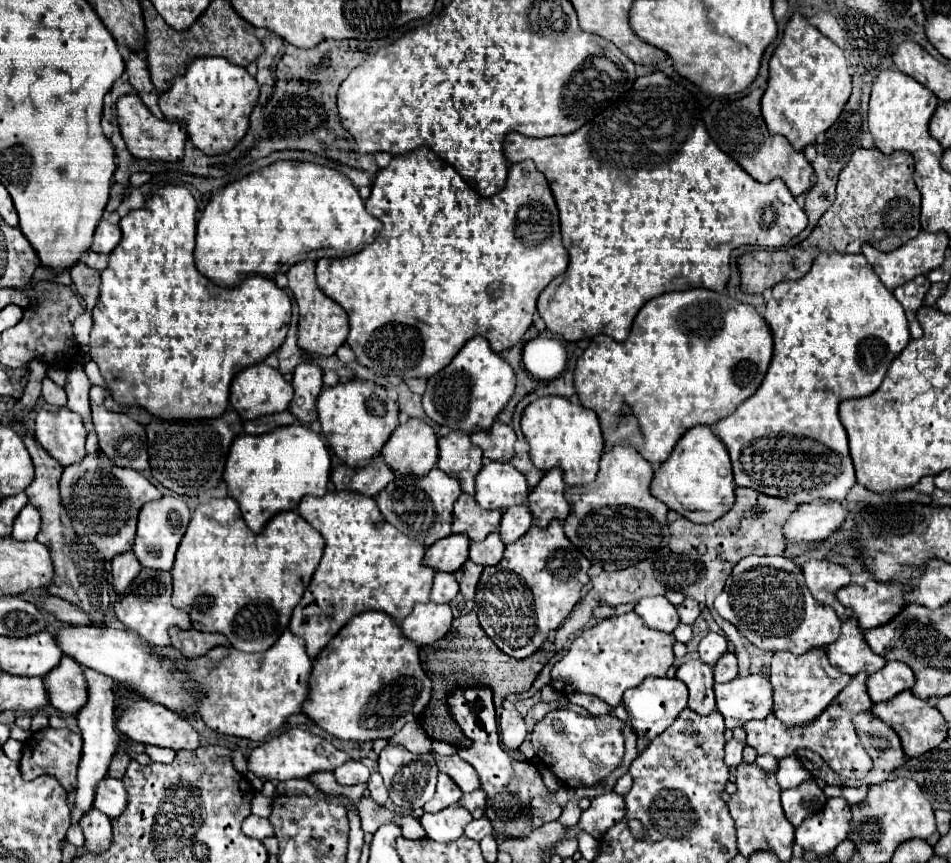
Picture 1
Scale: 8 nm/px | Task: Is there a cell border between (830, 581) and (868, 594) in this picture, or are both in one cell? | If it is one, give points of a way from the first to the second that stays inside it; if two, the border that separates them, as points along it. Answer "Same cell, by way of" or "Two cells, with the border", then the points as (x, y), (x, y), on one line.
Two cells, with the border (852, 582), (850, 585), (841, 587), (834, 594), (842, 606), (852, 611), (852, 616)

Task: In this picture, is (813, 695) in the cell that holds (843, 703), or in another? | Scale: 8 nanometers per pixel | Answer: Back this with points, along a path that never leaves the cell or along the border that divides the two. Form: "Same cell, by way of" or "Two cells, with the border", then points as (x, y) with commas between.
Two cells, with the border (817, 717), (818, 714), (821, 714), (829, 707), (829, 703), (839, 695), (841, 689), (845, 689), (848, 685)

